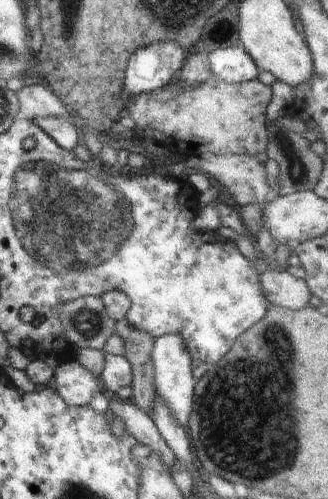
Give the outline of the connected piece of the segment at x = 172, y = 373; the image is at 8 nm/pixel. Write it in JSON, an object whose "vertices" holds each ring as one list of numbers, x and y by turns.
{"vertices":[[165,333,163,337,154,339,151,351,151,361,153,363,154,387,156,395,165,401,169,407,171,415,177,419,177,423,183,427,183,431,188,431,189,417,191,417,191,403,193,403,193,389,195,380,192,369,194,363,189,357,187,347,183,345,183,339,179,333]]}

